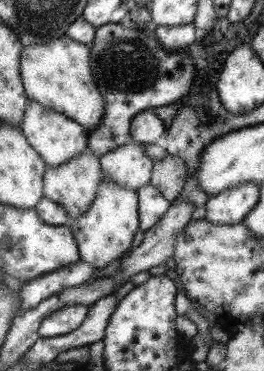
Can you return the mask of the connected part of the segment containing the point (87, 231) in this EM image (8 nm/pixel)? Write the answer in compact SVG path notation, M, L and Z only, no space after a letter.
M109 175L101 178L89 210L77 218L77 221L66 224L75 239L80 260L93 268L105 268L109 262L119 260L132 248L131 240L139 229L137 201L135 191L117 187L117 183L109 179Z

